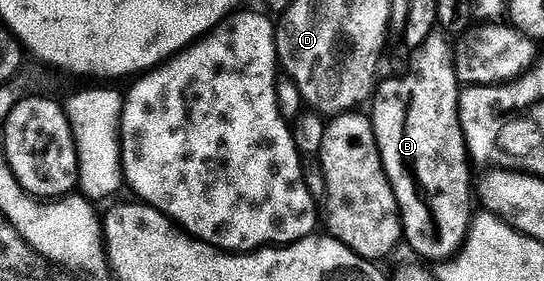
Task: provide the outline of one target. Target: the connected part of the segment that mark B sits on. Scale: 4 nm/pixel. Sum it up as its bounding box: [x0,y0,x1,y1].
[372,31,472,261]

